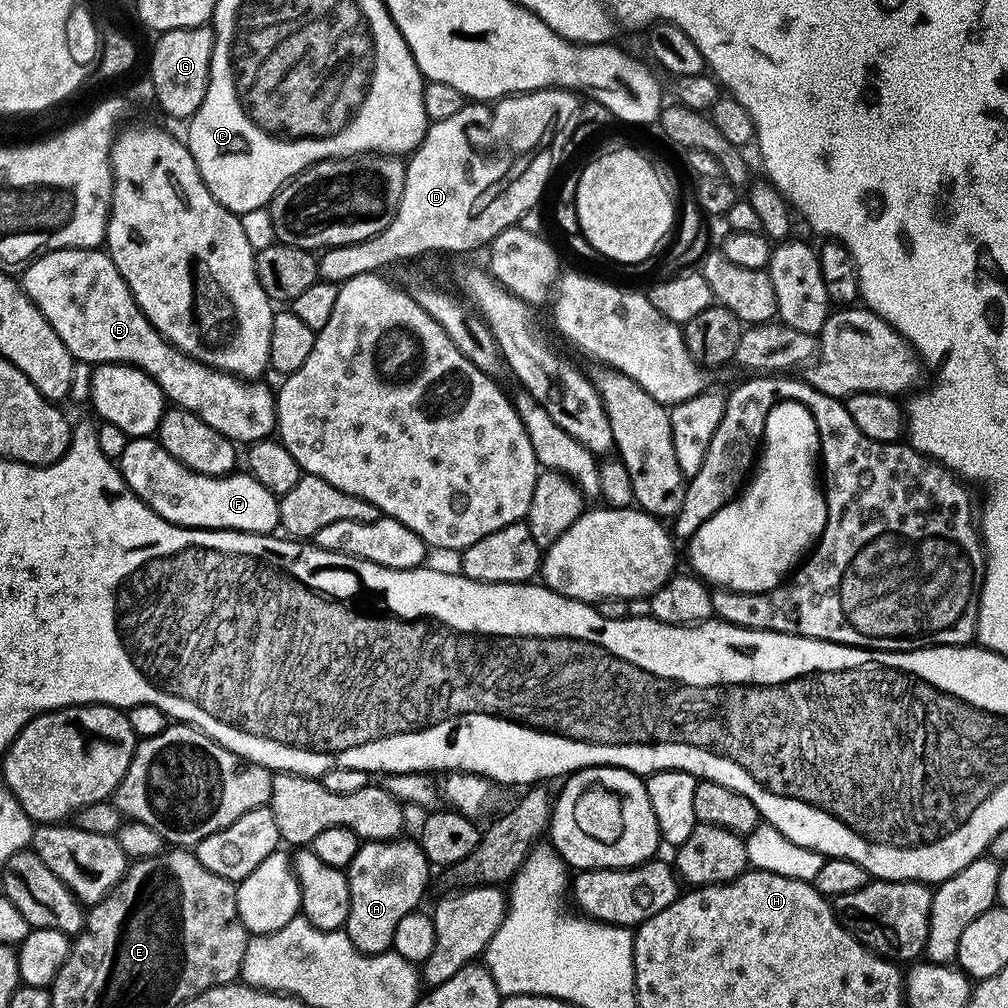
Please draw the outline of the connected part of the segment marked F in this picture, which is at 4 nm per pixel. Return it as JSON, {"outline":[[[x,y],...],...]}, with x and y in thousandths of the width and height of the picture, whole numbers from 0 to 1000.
{"outline":[[[151,435],[128,436],[117,463],[127,485],[161,515],[178,524],[248,528],[252,532],[269,532],[278,524],[277,495],[249,470],[231,470],[225,474],[201,472],[169,454],[162,442]]]}

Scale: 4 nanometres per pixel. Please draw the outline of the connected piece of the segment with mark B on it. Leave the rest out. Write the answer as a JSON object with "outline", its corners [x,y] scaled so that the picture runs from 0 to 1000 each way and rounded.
{"outline":[[[63,246],[57,250],[49,250],[38,258],[33,258],[23,267],[22,285],[34,304],[40,306],[41,312],[50,319],[50,323],[62,335],[65,347],[69,347],[72,358],[80,362],[91,361],[130,361],[140,365],[152,373],[162,386],[164,394],[174,404],[184,405],[204,419],[204,423],[212,423],[216,431],[238,442],[254,440],[257,437],[267,436],[275,428],[274,399],[272,389],[262,379],[243,379],[225,369],[215,369],[213,365],[205,365],[188,353],[176,349],[157,326],[145,315],[145,312],[137,304],[129,284],[119,274],[119,269],[110,254],[103,248],[86,246]]]}

